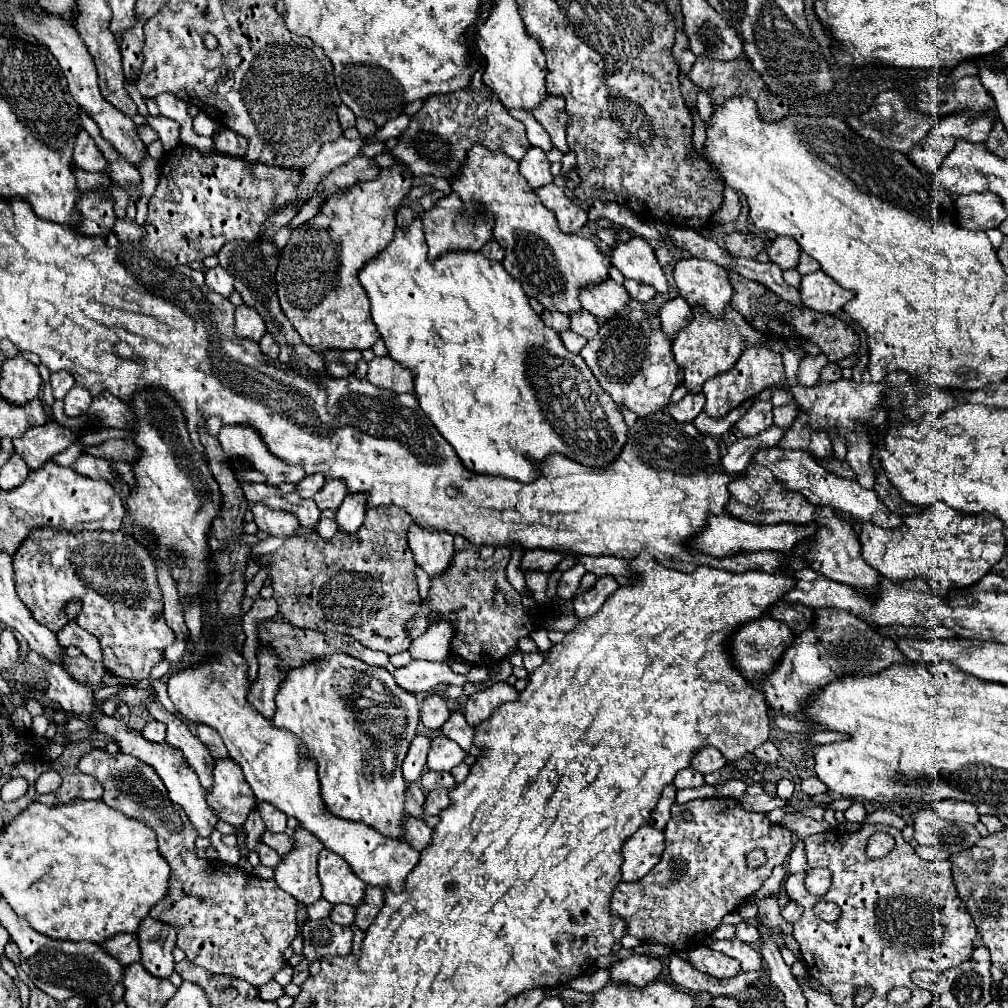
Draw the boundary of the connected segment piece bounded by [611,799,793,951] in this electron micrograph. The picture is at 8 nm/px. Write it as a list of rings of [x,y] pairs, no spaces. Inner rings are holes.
[[[693,799],[685,805],[673,803],[671,819],[665,827],[665,851],[661,861],[641,879],[633,883],[621,881],[611,899],[611,913],[627,923],[627,935],[637,937],[641,943],[661,943],[669,945],[669,949],[685,951],[705,943],[711,933],[721,925],[723,915],[739,909],[743,901],[747,901],[771,875],[775,865],[783,865],[789,851],[793,849],[791,831],[783,825],[769,823],[763,813],[749,813],[741,807],[737,799]],[[683,811],[695,811],[695,821],[685,821]],[[755,847],[763,847],[767,851],[767,863],[757,869],[749,869],[745,865],[745,853]]]

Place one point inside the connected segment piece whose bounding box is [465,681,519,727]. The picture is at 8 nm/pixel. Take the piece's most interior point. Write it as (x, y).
(480, 705)

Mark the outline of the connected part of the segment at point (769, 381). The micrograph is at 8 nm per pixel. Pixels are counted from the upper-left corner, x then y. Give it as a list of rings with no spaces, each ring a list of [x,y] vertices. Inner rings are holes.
[[[755,345],[755,347],[749,347],[741,353],[741,357],[733,365],[733,369],[711,377],[703,385],[703,393],[705,393],[707,401],[745,401],[745,399],[759,395],[765,387],[775,385],[775,383],[783,383],[783,381],[785,381],[783,357],[779,353],[767,349],[765,345]]]

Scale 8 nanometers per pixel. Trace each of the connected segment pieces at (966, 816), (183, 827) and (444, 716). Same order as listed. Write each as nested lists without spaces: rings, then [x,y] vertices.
[[[947,799],[947,801],[937,801],[931,807],[941,819],[947,819],[947,821],[961,821],[961,823],[973,823],[973,825],[979,821],[977,807],[967,801]]]
[[[91,749],[79,759],[77,767],[81,773],[95,775],[95,779],[103,785],[103,801],[109,807],[115,807],[121,813],[143,821],[157,833],[159,853],[167,859],[171,867],[171,877],[169,877],[167,895],[151,909],[149,915],[157,921],[175,927],[177,947],[185,951],[189,961],[197,963],[199,967],[205,967],[211,973],[245,979],[253,987],[261,987],[267,981],[271,981],[273,975],[285,965],[283,951],[291,945],[291,941],[297,935],[297,921],[295,921],[295,913],[299,905],[297,899],[293,899],[293,895],[287,895],[281,887],[277,887],[275,879],[261,879],[237,865],[229,865],[223,861],[199,859],[195,847],[195,839],[197,839],[195,827],[189,823],[183,807],[169,799],[163,781],[159,779],[159,775],[151,765],[131,755],[125,755],[121,751],[109,753],[107,749]]]
[[[439,693],[427,695],[421,703],[421,723],[429,729],[439,729],[449,719],[447,699]]]

